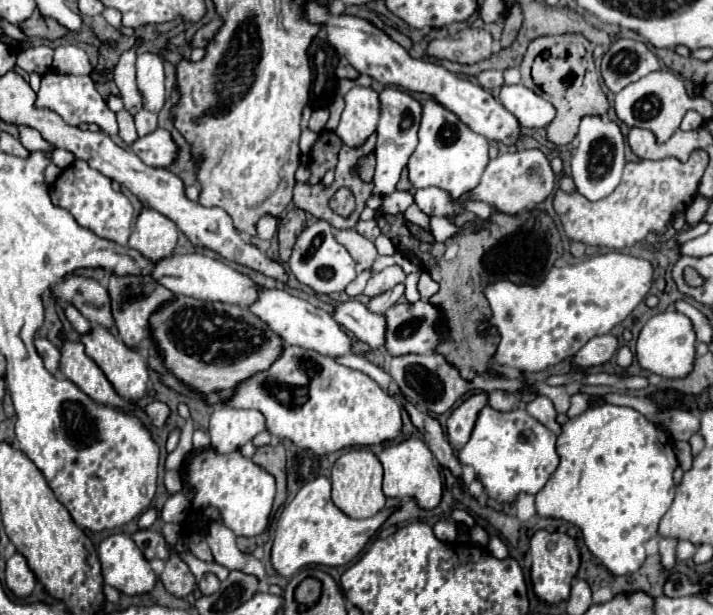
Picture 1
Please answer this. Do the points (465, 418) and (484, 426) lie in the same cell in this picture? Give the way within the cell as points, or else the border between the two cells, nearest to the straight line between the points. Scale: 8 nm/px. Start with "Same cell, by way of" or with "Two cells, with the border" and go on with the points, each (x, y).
Two cells, with the border (456, 452), (459, 452), (471, 438), (479, 411), (487, 405)

